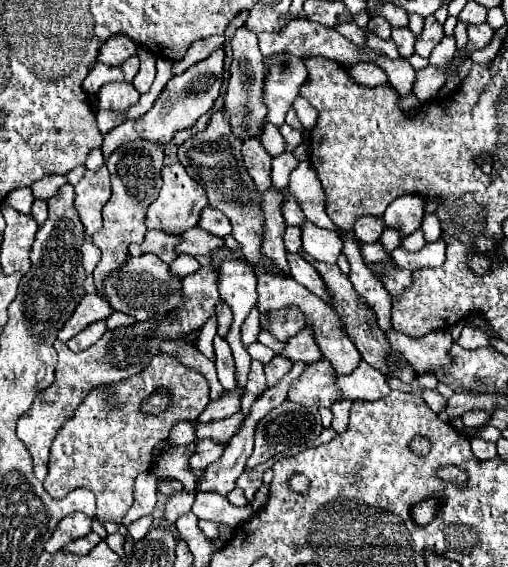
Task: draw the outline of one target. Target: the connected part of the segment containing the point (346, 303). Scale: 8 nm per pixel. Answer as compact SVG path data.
M299 250L299 254L301 254L303 258L307 258L307 262L311 262L311 264L319 270L319 274L323 276L323 280L325 280L325 284L327 284L331 296L333 296L333 308L335 308L335 312L341 316L341 320L343 320L343 324L345 324L345 330L347 330L347 334L351 336L351 340L355 342L355 346L357 346L357 350L361 352L363 360L365 360L367 364L371 364L373 368L381 370L383 374L387 374L389 378L399 378L401 382L411 382L411 380L415 380L417 374L415 374L413 366L407 362L407 358L403 358L401 354L395 354L395 350L391 350L391 344L387 342L385 332L383 332L383 330L377 326L377 322L375 322L375 312L373 312L373 310L367 310L367 304L359 298L359 294L357 294L355 288L351 286L349 278L339 270L339 266L335 266L335 264L331 266L331 264L317 262L317 260L313 260L305 250Z

